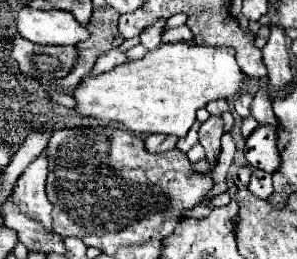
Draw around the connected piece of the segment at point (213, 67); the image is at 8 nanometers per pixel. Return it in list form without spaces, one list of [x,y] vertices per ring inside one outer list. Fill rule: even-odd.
[[[165,43],[147,51],[143,59],[127,61],[107,73],[87,75],[75,89],[77,105],[73,111],[81,117],[109,119],[137,135],[177,135],[185,137],[195,121],[195,111],[209,101],[237,95],[245,77],[235,61],[231,47],[199,47],[195,43]]]

